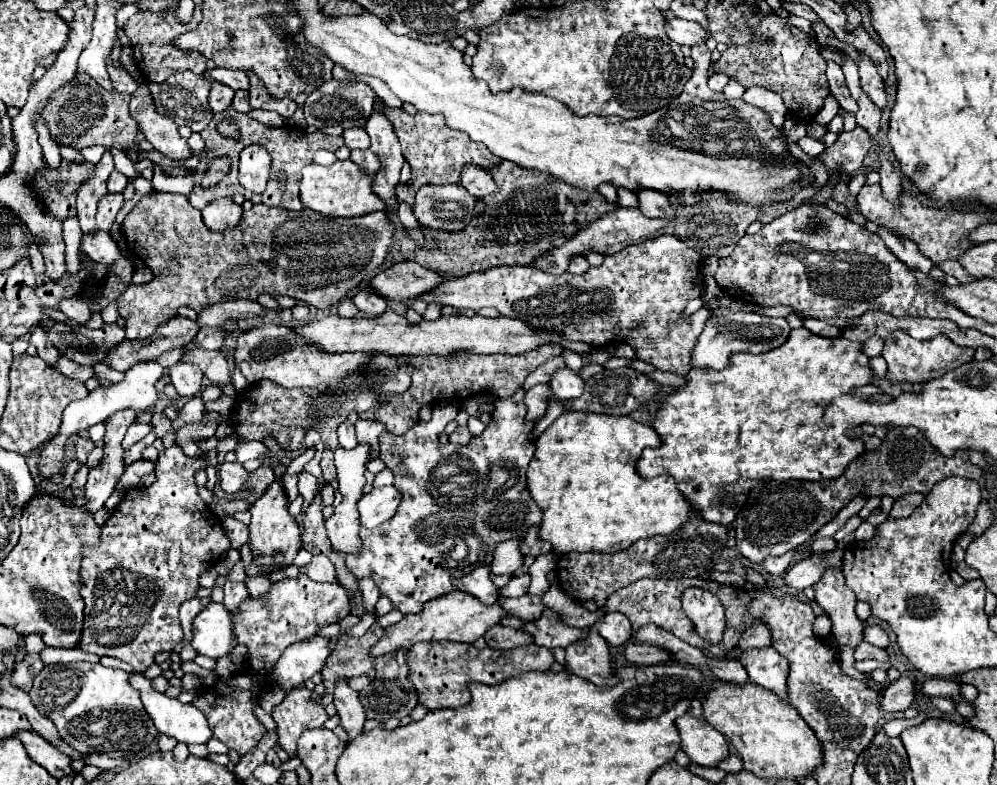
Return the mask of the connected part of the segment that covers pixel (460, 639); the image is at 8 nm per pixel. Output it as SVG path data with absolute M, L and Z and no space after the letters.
M453 591L445 597L437 597L423 605L423 611L417 615L405 615L399 623L389 625L385 629L385 635L371 647L369 655L379 657L397 649L409 649L417 641L457 641L457 643L473 643L475 639L483 637L485 631L491 625L497 625L507 613L495 603L491 607L485 607L475 597L469 597L469 593Z

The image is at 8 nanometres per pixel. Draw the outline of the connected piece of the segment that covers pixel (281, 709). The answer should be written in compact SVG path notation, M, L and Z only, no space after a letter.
M297 687L273 709L273 719L277 723L277 735L281 747L289 757L297 753L297 739L305 729L321 727L329 715L319 703L311 703L311 693L307 687Z

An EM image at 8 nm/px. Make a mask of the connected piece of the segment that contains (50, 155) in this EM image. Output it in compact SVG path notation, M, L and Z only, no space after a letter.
M37 115L35 123L37 123L35 129L37 129L37 133L39 133L39 143L41 143L43 154L45 154L44 157L51 169L58 169L61 163L59 147L57 143L51 141L51 135L49 135L49 131L47 131L41 115Z

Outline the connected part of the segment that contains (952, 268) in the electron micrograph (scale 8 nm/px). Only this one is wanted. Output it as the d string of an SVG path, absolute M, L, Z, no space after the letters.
M955 259L941 261L941 263L937 263L937 267L939 267L939 269L943 269L945 273L949 273L949 275L955 275L955 277L959 279L959 283L969 283L969 281L975 281L975 277L967 275L967 273L963 271L963 267L961 267Z

